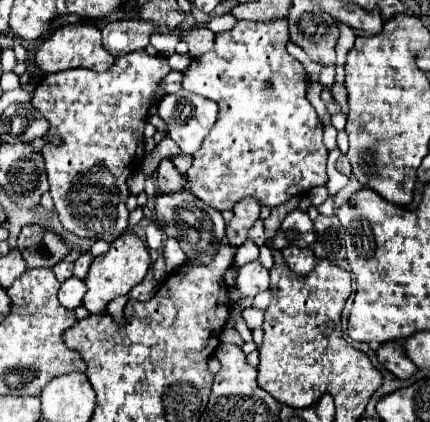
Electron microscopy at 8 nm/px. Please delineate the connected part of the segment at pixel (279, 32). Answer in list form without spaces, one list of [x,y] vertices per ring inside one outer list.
[[[275,18],[275,20],[267,20],[267,22],[253,22],[253,20],[239,20],[231,30],[227,32],[219,32],[215,38],[215,46],[199,56],[193,58],[189,68],[183,72],[183,88],[189,92],[195,92],[203,98],[209,98],[213,102],[219,104],[219,114],[217,114],[217,122],[213,124],[209,136],[203,140],[201,148],[193,154],[193,166],[189,168],[189,190],[201,198],[205,204],[217,208],[217,210],[233,210],[235,202],[253,196],[257,198],[263,206],[279,206],[283,202],[287,202],[291,196],[295,194],[307,194],[307,190],[327,184],[327,172],[325,172],[325,164],[327,164],[327,150],[323,146],[323,126],[319,122],[319,116],[315,112],[315,108],[311,106],[311,102],[307,100],[307,88],[309,88],[309,76],[303,68],[303,64],[299,60],[295,60],[289,52],[287,52],[287,42],[289,42],[289,34],[287,34],[287,18]]]

